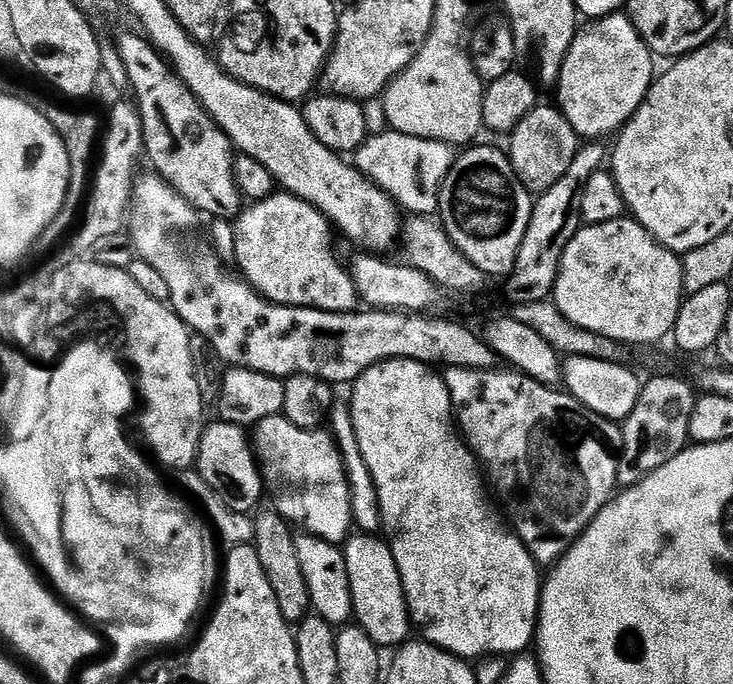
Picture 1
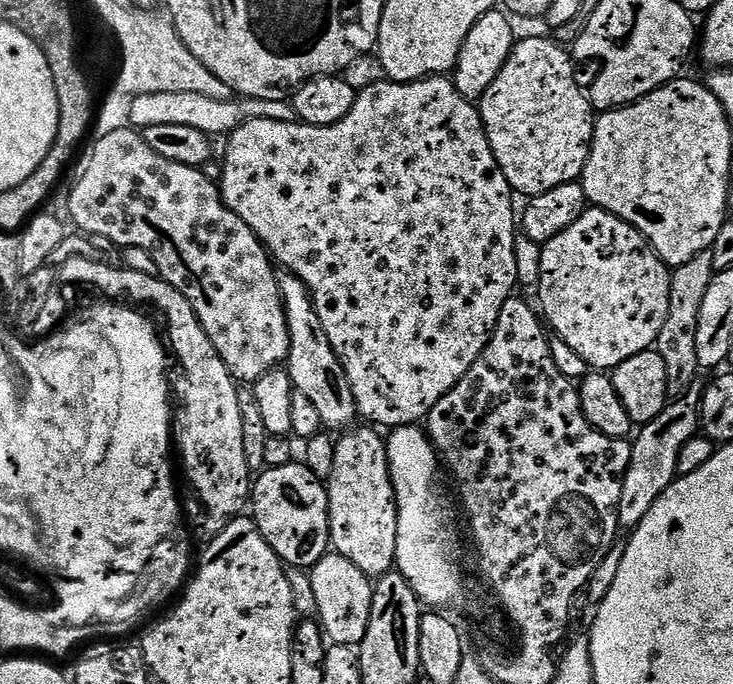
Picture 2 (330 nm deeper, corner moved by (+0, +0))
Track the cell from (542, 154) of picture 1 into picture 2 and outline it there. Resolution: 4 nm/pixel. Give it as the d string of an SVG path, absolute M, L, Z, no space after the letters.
M528 36L517 39L506 66L498 70L494 86L478 101L480 117L494 150L494 158L506 174L506 182L513 193L531 198L562 186L579 181L584 175L584 167L592 149L592 130L594 127L594 109L588 101L587 91L576 81L576 68L573 57L565 45L555 39L544 36Z

